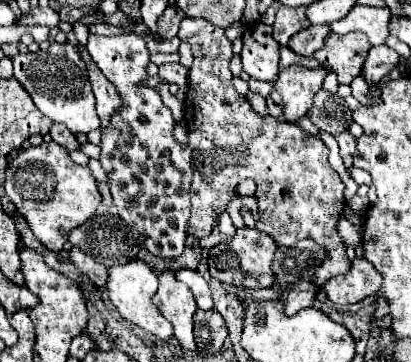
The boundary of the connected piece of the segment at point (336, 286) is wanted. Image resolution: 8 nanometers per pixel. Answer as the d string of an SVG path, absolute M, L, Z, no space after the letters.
M356 258L346 274L334 276L322 284L322 290L330 302L338 306L356 304L370 296L376 296L382 286L382 276L370 266L366 258Z

